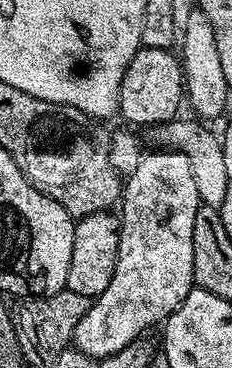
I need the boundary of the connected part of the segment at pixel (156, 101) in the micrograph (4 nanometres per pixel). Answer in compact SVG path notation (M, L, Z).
M140 47L123 73L117 98L120 118L125 118L129 123L142 123L148 129L169 125L177 110L183 107L184 99L185 78L181 72L180 58L172 50Z

